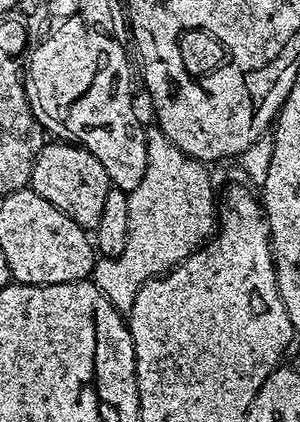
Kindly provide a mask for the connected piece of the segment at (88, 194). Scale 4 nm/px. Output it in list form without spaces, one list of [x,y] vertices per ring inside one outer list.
[[[45,142],[33,166],[30,187],[46,197],[50,205],[66,213],[66,217],[70,217],[80,227],[95,229],[101,220],[103,205],[110,188],[108,174],[106,169],[102,169],[102,161],[98,161],[98,157],[94,157],[75,142],[67,142]]]

